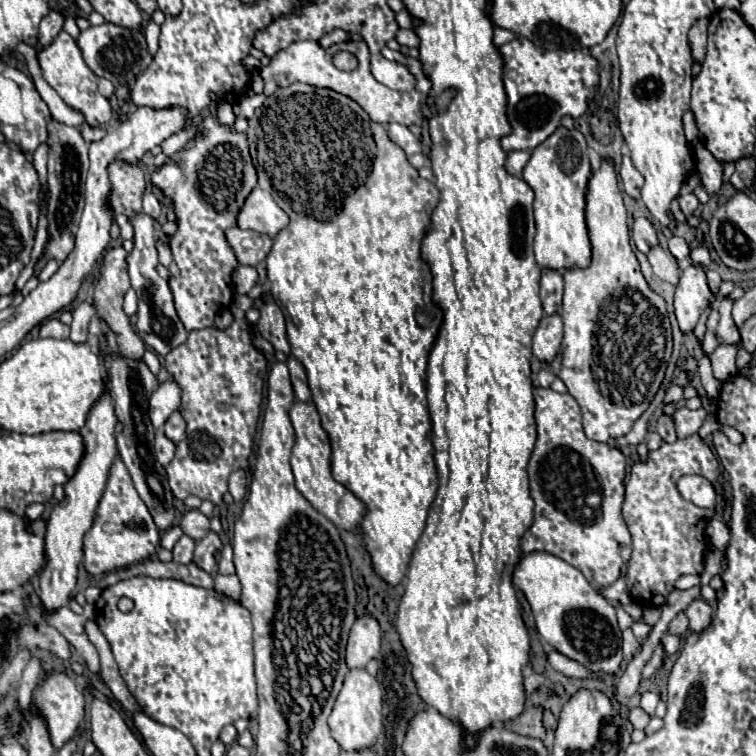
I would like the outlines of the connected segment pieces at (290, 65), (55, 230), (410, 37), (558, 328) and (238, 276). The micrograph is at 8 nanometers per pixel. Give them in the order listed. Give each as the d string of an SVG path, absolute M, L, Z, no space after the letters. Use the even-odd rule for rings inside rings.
M303 40L303 42L295 42L289 48L285 48L283 52L277 52L271 62L267 66L261 68L261 76L265 80L265 94L271 96L275 92L275 88L287 88L295 82L305 82L309 86L319 86L319 88L331 88L339 94L349 96L351 100L355 100L369 116L373 122L377 124L389 124L389 122L397 122L403 126L409 124L421 124L423 118L429 118L433 114L433 108L427 106L427 96L429 96L429 88L431 82L427 80L427 76L423 76L423 70L419 68L419 62L415 58L407 58L401 52L391 52L391 60L395 60L397 64L403 64L413 76L415 76L415 88L409 92L399 92L399 90L391 90L387 86L383 86L381 82L373 80L373 74L369 72L369 48L363 40L359 42L343 42L343 44L335 44L331 48L321 48L317 42L311 40ZM339 52L351 52L359 66L351 72L339 70L333 64L333 56Z
M51 120L47 124L49 130L49 138L47 138L47 146L49 146L49 212L47 212L47 220L49 220L49 244L43 252L43 256L39 258L39 262L35 264L35 274L39 276L41 270L47 266L49 260L57 260L59 264L65 262L65 258L73 252L75 246L75 232L79 226L79 216L83 212L83 180L87 178L87 170L89 170L89 158L87 158L87 148L89 144L83 140L81 132L73 126L61 124L57 120Z
M399 30L395 40L401 44L401 46L407 46L407 48L417 48L419 46L419 38L415 36L415 32L411 30Z
M545 314L539 322L537 332L533 334L533 356L543 364L553 362L555 356L559 354L561 340L563 340L563 322L561 322L561 318Z
M239 266L233 276L235 292L237 294L247 294L257 282L257 270L253 266Z

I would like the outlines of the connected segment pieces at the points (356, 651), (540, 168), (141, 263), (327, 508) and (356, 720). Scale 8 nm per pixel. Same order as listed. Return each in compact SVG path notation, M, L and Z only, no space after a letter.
M365 616L355 620L347 642L347 668L365 668L381 650L381 630L377 620Z
M559 126L539 148L533 150L531 160L523 170L523 180L535 192L535 258L541 268L571 270L587 268L591 264L591 240L585 220L585 198L591 180L591 166L587 156L587 144L579 130L567 130Z
M135 214L133 216L133 228L135 228L135 246L133 252L127 256L129 264L129 278L131 278L131 288L137 292L139 298L139 310L137 310L137 322L135 328L143 342L159 356L165 356L171 348L183 344L187 340L187 330L183 328L175 306L173 306L173 296L169 290L167 280L163 280L155 266L159 264L157 260L157 250L155 250L155 240L157 240L157 230L155 230L155 220L147 214Z
M295 400L291 410L289 410L289 418L291 418L293 430L295 430L295 446L293 446L293 454L291 454L295 488L303 494L303 498L309 500L309 504L317 512L321 512L325 518L329 518L337 528L353 530L359 524L359 520L365 512L365 506L357 496L355 498L343 498L347 488L341 486L339 482L335 482L331 476L331 460L329 460L331 458L331 446L329 446L327 434L321 428L315 404Z
M355 670L349 672L345 676L343 688L335 700L333 712L329 716L329 728L331 728L331 736L333 740L337 740L337 744L341 746L341 750L345 752L359 752L365 748L371 748L377 740L377 736L383 730L383 722L381 722L381 688L375 676L367 674L367 670Z

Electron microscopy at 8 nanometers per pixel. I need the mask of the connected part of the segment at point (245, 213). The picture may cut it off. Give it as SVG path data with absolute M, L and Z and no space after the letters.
M255 188L247 198L247 204L239 212L239 228L255 230L275 238L289 224L289 216L279 208L273 196L261 188Z

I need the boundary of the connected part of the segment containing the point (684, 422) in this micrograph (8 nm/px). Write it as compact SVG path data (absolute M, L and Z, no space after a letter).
M709 398L709 401L708 409L701 407L699 410L689 410L685 406L677 408L677 412L673 414L673 420L677 426L677 436L691 436L701 428L705 416L717 410L717 400Z

